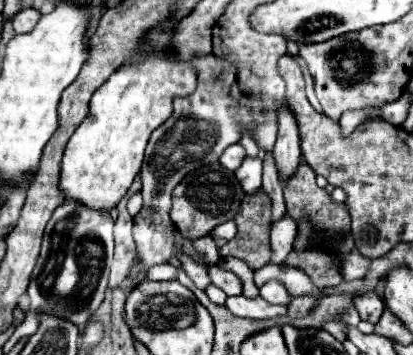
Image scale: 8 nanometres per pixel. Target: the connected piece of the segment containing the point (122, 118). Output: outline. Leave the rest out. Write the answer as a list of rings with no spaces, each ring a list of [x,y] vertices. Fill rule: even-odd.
[[[177,24],[171,28],[163,28],[163,30],[153,30],[149,34],[149,44],[151,44],[153,52],[143,62],[131,62],[127,66],[121,66],[93,94],[91,106],[89,106],[89,116],[87,116],[87,120],[83,120],[83,124],[71,136],[65,156],[63,156],[59,190],[63,192],[65,200],[75,200],[97,212],[111,212],[113,208],[117,208],[121,198],[127,194],[135,176],[141,170],[143,154],[145,154],[151,132],[155,128],[159,128],[173,114],[173,98],[187,96],[195,90],[197,78],[195,78],[195,70],[191,70],[193,60],[179,62],[169,52],[169,40],[171,40],[175,28],[177,28]]]

